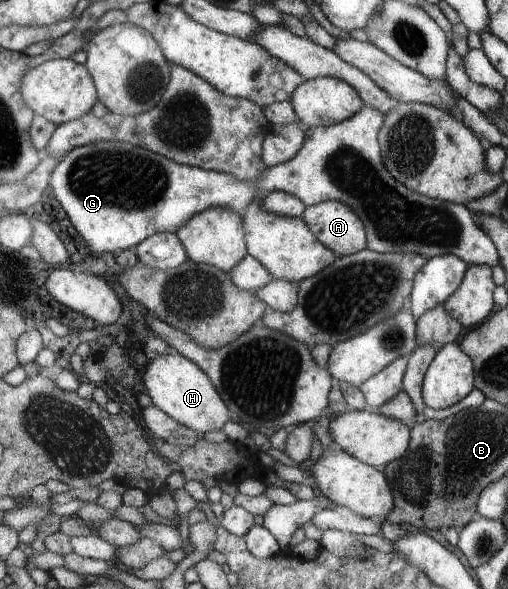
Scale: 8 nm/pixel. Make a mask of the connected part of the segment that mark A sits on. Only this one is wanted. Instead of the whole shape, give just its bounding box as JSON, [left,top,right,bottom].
[301,200,367,256]

